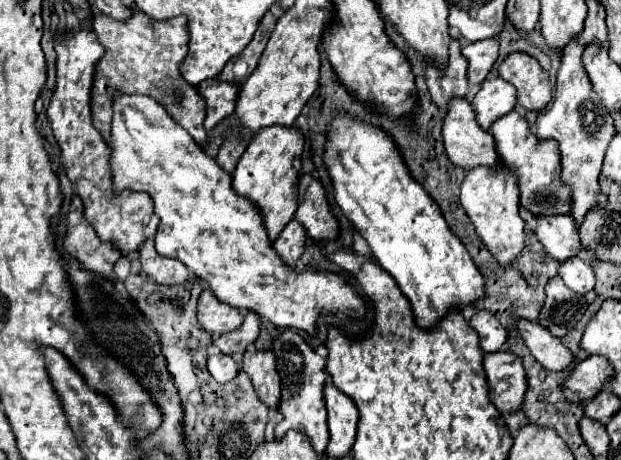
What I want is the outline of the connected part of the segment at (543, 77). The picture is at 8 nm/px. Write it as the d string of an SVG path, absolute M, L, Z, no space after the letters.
M510 53L498 67L504 81L512 83L518 91L518 105L526 111L540 111L552 99L552 85L548 73L528 53Z

